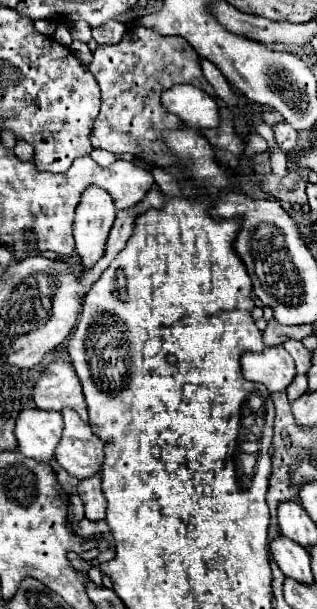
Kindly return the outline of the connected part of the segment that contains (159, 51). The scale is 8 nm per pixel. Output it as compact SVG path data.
M141 26L127 28L121 42L113 44L109 48L97 48L93 52L93 62L91 62L89 70L101 88L101 112L93 122L91 144L97 148L103 148L107 152L131 154L131 156L135 156L147 164L159 166L159 168L175 166L175 156L169 154L167 146L161 142L161 132L165 128L177 128L179 120L171 112L163 110L163 106L159 102L159 94L175 84L193 84L193 86L203 88L211 96L215 96L215 90L205 80L205 76L199 68L199 56L193 50L193 46L187 40L183 40L181 36L161 36L161 34L155 34Z

